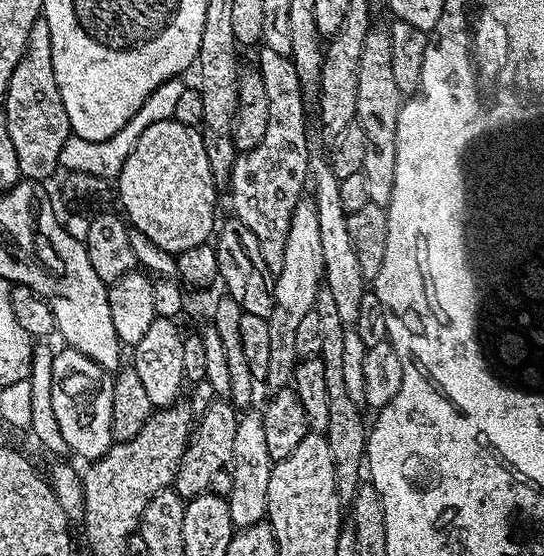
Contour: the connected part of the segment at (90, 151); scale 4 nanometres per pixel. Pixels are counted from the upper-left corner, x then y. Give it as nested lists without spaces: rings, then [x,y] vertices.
[[[173,77],[170,81],[164,81],[159,87],[155,87],[155,91],[151,91],[151,95],[147,95],[143,107],[139,107],[139,111],[135,111],[135,115],[131,115],[131,119],[127,119],[127,123],[123,123],[123,127],[119,127],[119,131],[115,131],[115,135],[107,139],[92,141],[71,135],[67,143],[63,143],[63,151],[59,151],[60,168],[70,173],[83,172],[100,179],[120,178],[123,163],[127,163],[127,155],[131,155],[135,143],[139,143],[139,135],[143,135],[143,131],[147,131],[151,123],[173,120],[175,106],[179,104],[179,98],[183,96],[186,88],[186,82],[181,77]]]

